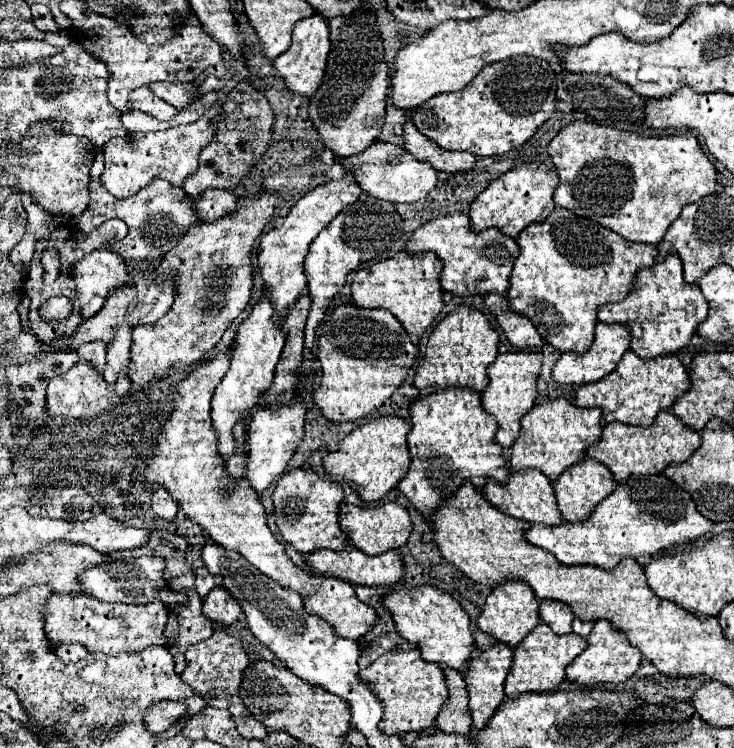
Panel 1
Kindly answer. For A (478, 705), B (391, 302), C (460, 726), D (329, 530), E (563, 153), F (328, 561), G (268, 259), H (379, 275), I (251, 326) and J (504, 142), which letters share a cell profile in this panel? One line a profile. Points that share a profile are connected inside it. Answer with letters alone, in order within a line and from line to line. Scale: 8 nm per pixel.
A
B H
C
D
E
F
G
I
J

